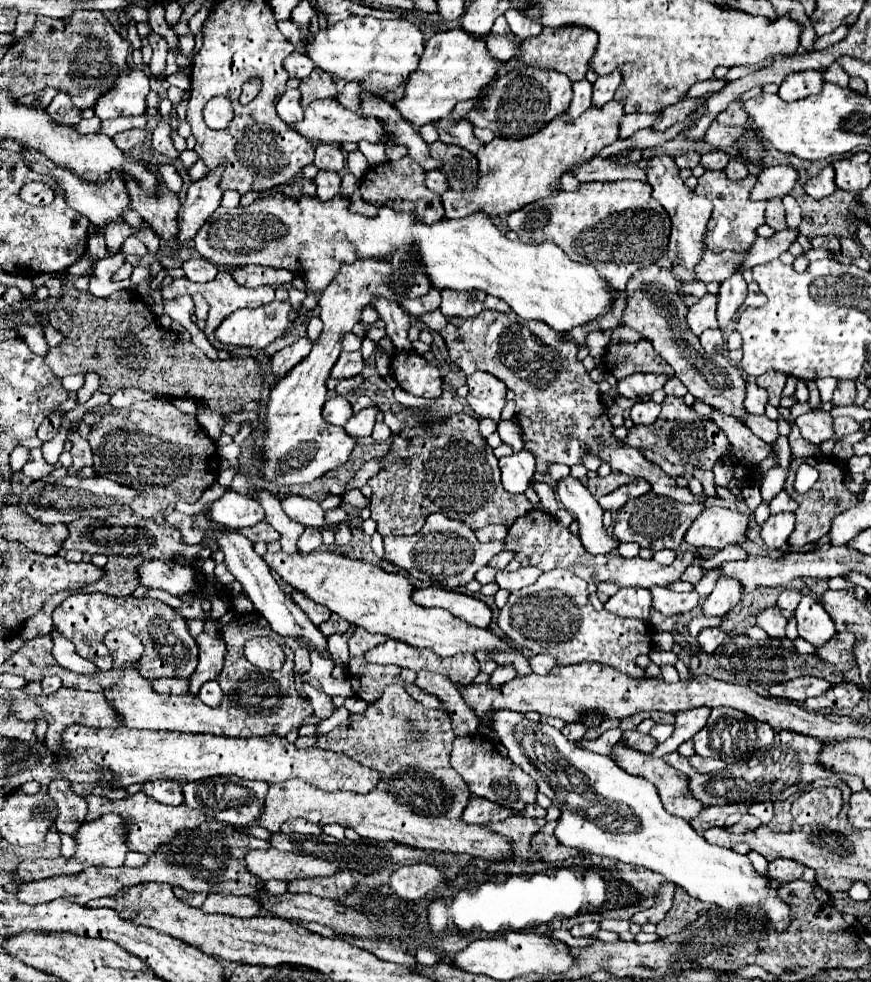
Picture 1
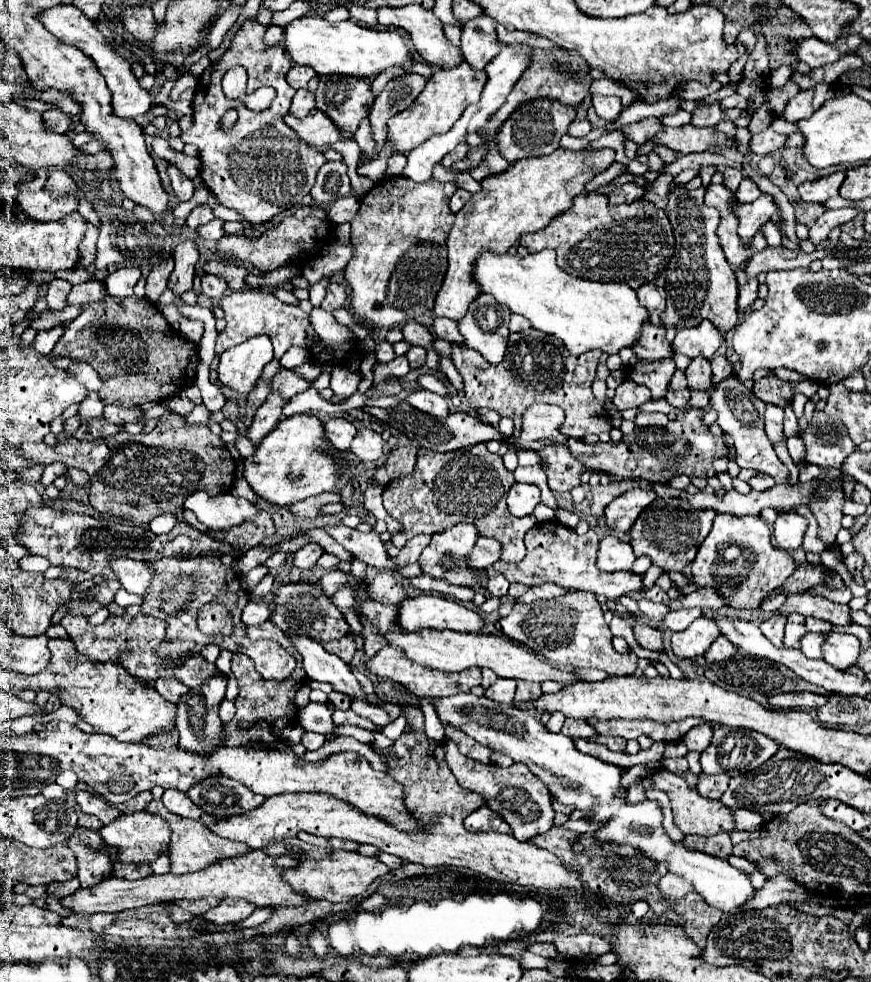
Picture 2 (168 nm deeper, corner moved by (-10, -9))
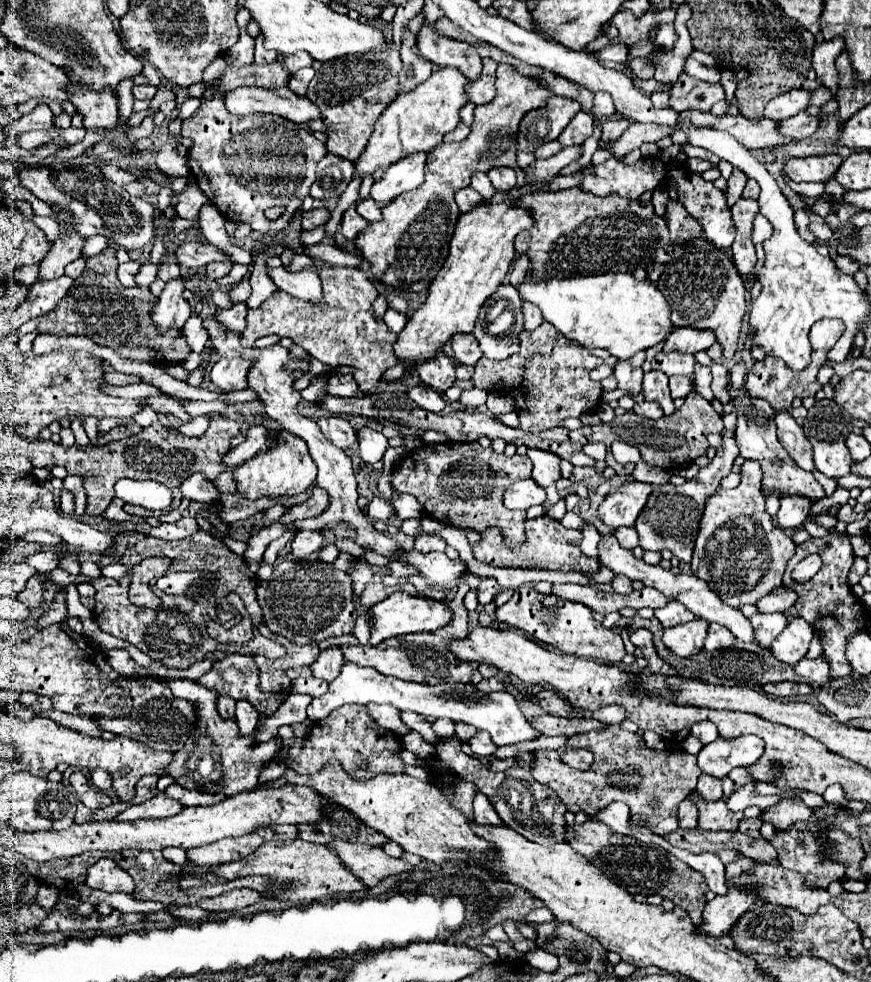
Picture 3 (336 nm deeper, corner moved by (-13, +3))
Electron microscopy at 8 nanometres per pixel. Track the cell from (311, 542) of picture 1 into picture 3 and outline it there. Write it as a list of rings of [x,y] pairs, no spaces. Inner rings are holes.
[[[299,530],[291,542],[291,554],[305,560],[323,548],[323,534],[313,530]]]

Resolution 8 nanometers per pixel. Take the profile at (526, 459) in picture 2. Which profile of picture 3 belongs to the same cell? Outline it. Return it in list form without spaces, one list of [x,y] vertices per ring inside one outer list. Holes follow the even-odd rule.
[[[527,450],[527,456],[533,462],[533,480],[547,488],[549,484],[553,484],[555,480],[561,478],[561,460],[557,458],[557,454],[551,454],[547,450]]]

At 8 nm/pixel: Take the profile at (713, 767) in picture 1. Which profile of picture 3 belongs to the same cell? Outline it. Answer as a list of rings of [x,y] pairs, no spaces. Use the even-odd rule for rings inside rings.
[[[709,774],[699,776],[697,790],[701,792],[701,796],[705,800],[721,800],[723,798],[723,782],[721,782],[721,778],[715,778],[715,776],[709,776]]]

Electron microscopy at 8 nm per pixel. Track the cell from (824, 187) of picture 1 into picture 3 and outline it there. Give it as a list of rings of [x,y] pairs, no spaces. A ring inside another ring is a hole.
[[[837,154],[809,156],[809,158],[787,158],[785,172],[793,182],[827,182],[839,170],[843,158]]]

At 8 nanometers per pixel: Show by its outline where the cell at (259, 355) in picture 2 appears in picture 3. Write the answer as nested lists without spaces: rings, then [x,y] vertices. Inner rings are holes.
[[[223,356],[213,364],[211,368],[211,382],[225,390],[243,390],[247,388],[247,374],[249,374],[249,362],[251,360],[223,360]]]

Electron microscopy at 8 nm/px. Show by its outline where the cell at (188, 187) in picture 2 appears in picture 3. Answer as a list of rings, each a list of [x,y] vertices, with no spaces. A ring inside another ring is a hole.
[[[189,180],[185,190],[177,194],[177,214],[179,218],[187,218],[187,220],[197,220],[199,218],[199,210],[201,206],[207,202],[207,196],[199,190],[195,180]]]

